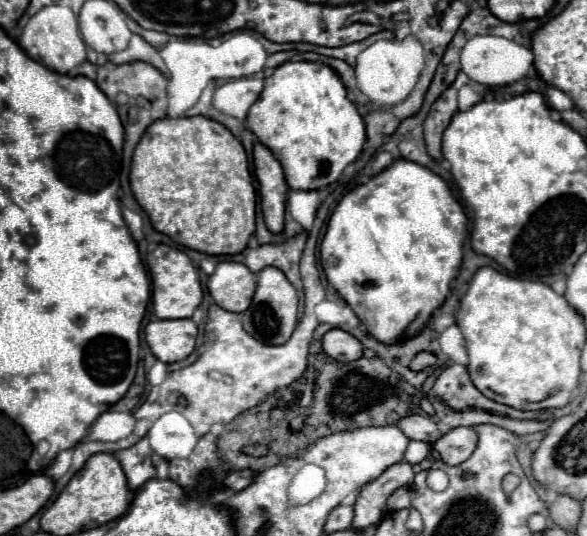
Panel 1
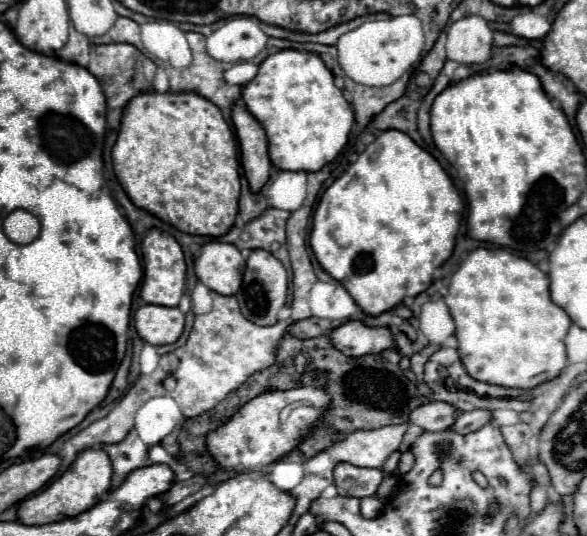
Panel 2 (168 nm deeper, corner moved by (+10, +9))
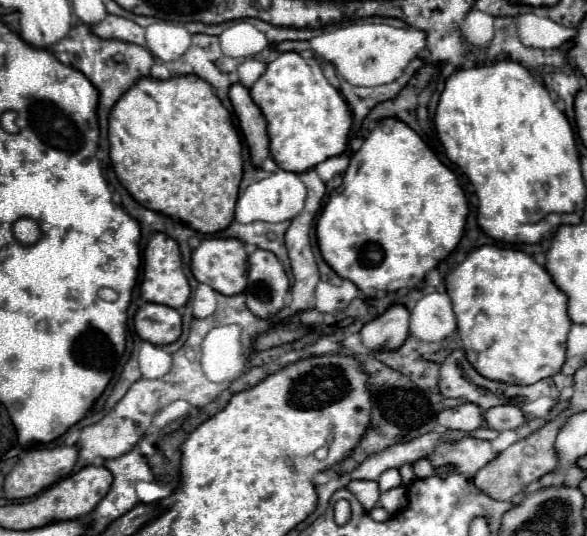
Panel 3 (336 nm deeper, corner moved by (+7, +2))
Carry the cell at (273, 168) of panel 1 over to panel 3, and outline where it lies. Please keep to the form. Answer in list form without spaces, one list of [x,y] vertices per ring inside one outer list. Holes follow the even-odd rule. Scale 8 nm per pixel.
[[[235,85],[229,91],[229,99],[233,105],[233,111],[239,119],[239,127],[243,131],[243,137],[249,145],[251,159],[255,167],[261,167],[261,163],[269,157],[269,137],[267,137],[267,127],[265,119],[259,111],[259,107],[251,101],[249,89],[243,85]]]

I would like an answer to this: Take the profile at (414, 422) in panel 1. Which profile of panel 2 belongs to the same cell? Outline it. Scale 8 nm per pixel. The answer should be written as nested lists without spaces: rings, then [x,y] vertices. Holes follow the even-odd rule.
[[[428,402],[418,406],[412,414],[410,414],[410,422],[422,426],[428,432],[440,432],[446,430],[454,424],[458,416],[458,410],[452,408],[452,404],[444,404],[444,402]]]

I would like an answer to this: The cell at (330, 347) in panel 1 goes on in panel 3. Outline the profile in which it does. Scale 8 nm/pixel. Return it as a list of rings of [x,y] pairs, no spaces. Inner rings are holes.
[[[393,305],[383,315],[379,315],[375,321],[363,325],[359,335],[367,351],[397,351],[409,337],[409,311],[403,305]]]

